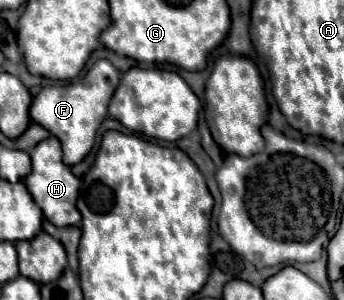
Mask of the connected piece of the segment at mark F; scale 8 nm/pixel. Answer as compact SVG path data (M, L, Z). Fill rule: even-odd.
M97 60L85 78L65 84L43 88L31 104L31 120L47 128L63 144L63 160L73 166L81 162L95 144L95 132L107 116L107 104L119 84L119 70L109 60Z

